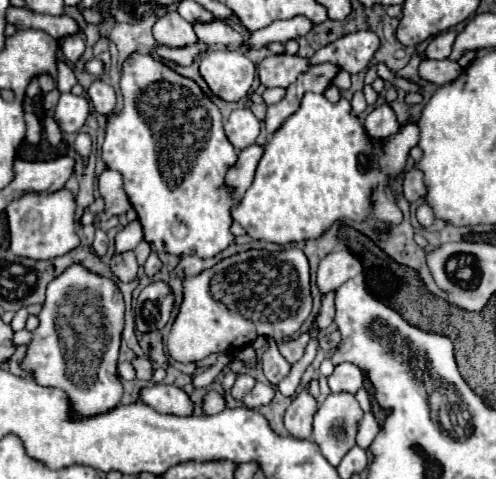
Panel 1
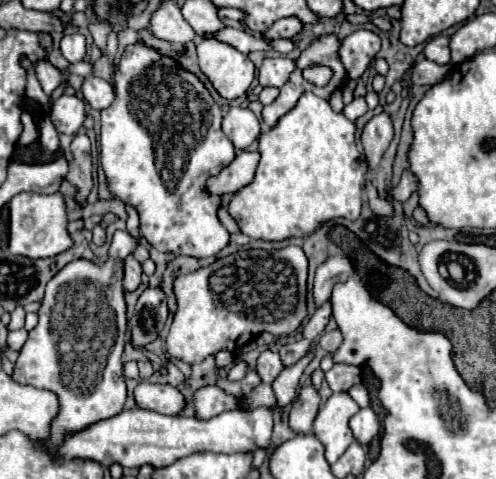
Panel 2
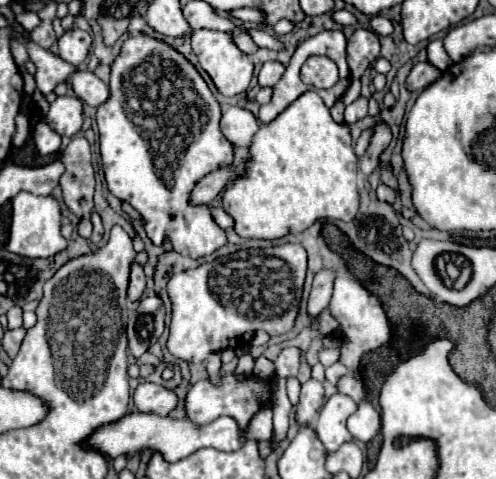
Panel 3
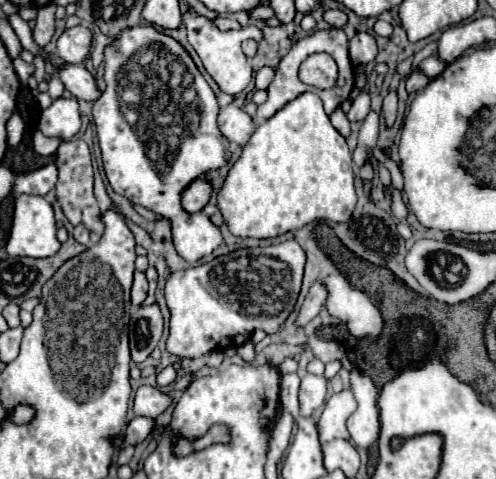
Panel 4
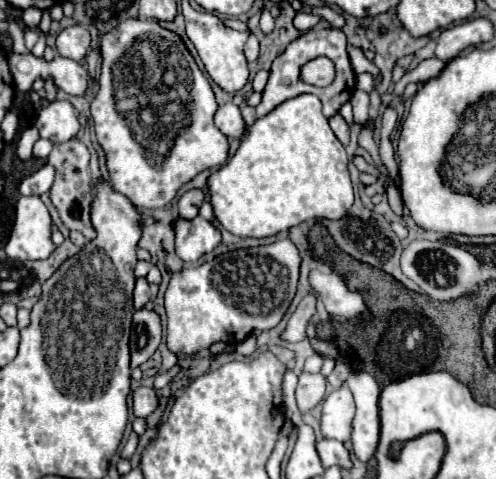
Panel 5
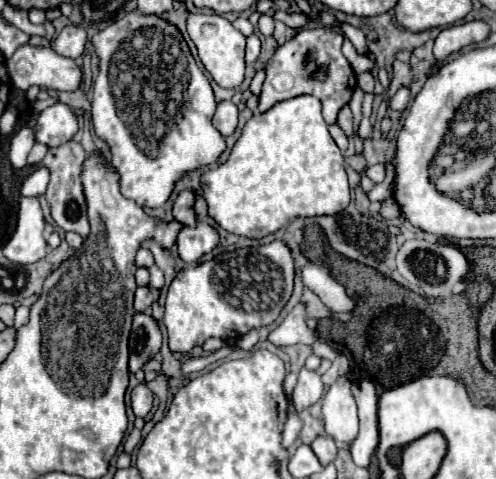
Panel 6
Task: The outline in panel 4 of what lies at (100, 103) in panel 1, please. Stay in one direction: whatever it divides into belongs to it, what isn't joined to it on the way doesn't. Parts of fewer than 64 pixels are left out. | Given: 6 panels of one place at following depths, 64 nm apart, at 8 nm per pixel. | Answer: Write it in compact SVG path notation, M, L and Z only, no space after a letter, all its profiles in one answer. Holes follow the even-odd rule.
M64 64L58 68L58 78L74 98L92 102L100 96L94 76L82 64Z

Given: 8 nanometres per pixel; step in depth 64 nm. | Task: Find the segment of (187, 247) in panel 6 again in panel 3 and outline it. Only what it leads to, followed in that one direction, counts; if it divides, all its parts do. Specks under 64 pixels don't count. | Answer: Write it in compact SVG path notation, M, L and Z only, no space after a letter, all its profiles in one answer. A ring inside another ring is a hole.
M142 32L124 40L110 68L110 96L96 108L96 122L108 190L142 214L146 232L156 246L170 238L176 252L196 260L210 256L226 244L226 234L210 216L208 206L190 206L188 196L194 184L208 172L232 164L234 148L220 132L220 106L214 94L198 70L174 46Z

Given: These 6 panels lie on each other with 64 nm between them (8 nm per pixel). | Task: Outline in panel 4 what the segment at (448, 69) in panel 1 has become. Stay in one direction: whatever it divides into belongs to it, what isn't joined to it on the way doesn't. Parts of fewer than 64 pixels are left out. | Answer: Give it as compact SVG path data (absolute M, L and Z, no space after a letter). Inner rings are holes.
M416 72L416 74L412 74L412 76L406 80L406 90L408 90L408 94L418 92L418 90L422 90L428 82L430 82L430 78L426 78L426 76L422 76L420 72Z

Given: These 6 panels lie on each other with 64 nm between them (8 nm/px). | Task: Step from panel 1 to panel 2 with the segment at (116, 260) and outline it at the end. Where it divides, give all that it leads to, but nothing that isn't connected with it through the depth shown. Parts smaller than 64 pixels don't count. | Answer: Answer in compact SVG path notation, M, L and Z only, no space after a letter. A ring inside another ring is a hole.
M128 256L124 264L124 288L126 292L134 292L140 284L142 284L142 266L134 256Z

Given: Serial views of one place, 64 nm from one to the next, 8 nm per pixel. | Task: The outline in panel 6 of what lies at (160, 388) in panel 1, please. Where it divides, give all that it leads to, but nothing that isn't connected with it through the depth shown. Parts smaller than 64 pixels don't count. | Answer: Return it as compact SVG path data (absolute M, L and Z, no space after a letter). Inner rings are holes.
M138 384L138 386L132 390L130 400L132 400L132 410L134 410L134 414L140 416L140 418L144 418L144 416L150 412L150 408L152 408L154 394L152 394L152 390L150 390L146 384Z

